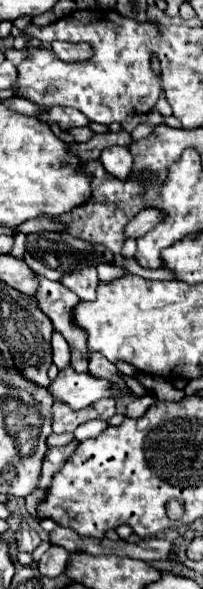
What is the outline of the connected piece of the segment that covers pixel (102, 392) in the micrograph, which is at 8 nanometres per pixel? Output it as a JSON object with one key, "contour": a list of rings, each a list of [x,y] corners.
{"contour":[[[70,365],[58,373],[48,389],[56,399],[68,403],[72,409],[84,409],[104,397],[120,397],[112,395],[112,383],[108,379],[96,379],[88,371],[76,373]]]}

